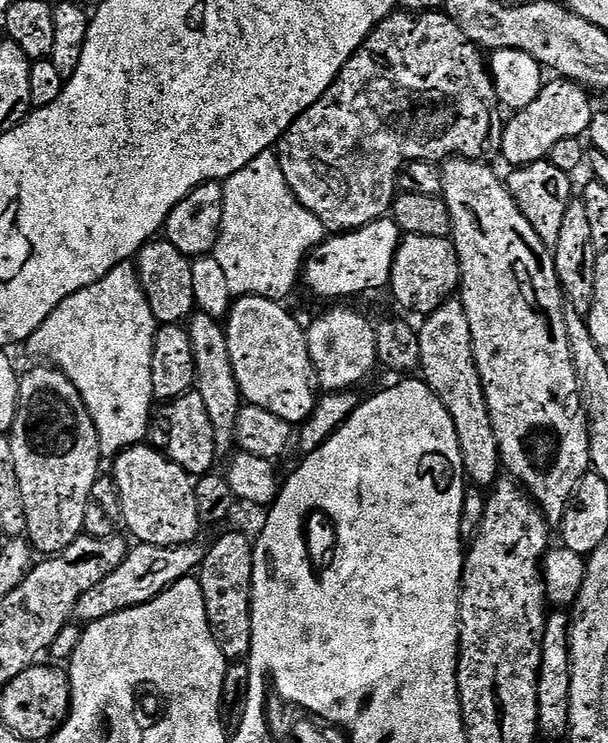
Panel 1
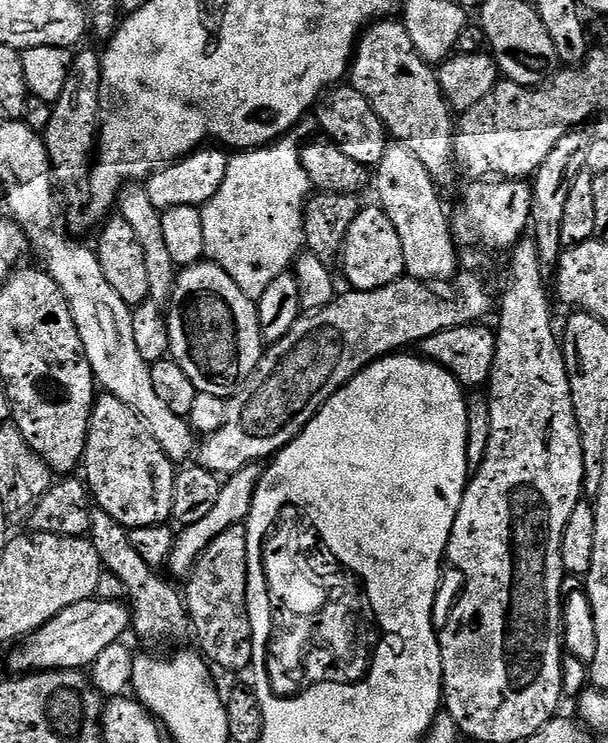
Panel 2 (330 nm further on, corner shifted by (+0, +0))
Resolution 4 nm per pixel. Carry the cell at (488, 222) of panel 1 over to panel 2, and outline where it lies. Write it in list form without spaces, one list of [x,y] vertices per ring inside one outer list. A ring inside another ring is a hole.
[[[385,18],[365,29],[350,66],[350,84],[371,102],[389,135],[414,153],[437,185],[446,188],[453,182],[458,173],[454,112],[441,90],[437,71],[418,54],[401,21]]]

